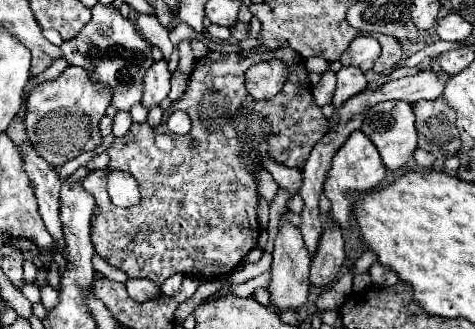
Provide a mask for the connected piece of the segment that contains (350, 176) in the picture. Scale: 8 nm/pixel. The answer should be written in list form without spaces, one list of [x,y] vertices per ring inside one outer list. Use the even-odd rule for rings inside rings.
[[[353,130],[349,134],[347,142],[333,156],[333,164],[331,164],[327,178],[325,178],[325,184],[323,184],[323,194],[331,200],[333,216],[343,228],[347,228],[351,222],[351,200],[353,200],[353,196],[381,186],[381,182],[385,180],[385,170],[387,168],[381,162],[381,156],[379,156],[377,148],[373,146],[373,142],[361,130]],[[345,192],[351,192],[353,196],[345,196]]]

